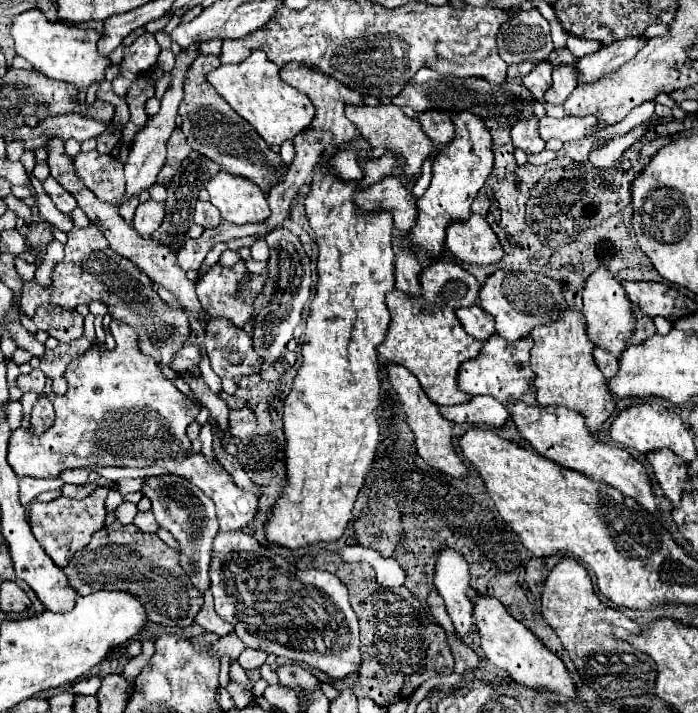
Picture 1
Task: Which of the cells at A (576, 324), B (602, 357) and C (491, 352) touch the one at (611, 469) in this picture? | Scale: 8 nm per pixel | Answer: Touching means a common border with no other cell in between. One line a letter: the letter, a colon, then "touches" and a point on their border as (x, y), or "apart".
A: touches (570, 409)
B: apart
C: touches (521, 401)

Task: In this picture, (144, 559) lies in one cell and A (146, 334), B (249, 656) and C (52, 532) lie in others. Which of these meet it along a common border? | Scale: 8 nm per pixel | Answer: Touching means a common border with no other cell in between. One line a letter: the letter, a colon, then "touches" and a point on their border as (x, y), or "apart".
A: apart
B: apart
C: touches (84, 546)

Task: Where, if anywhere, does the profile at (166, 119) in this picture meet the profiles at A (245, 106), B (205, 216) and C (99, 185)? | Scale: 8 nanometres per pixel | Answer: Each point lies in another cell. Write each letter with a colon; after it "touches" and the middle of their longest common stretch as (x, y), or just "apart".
A: apart
B: apart
C: touches (125, 182)

